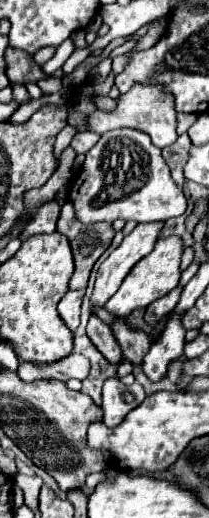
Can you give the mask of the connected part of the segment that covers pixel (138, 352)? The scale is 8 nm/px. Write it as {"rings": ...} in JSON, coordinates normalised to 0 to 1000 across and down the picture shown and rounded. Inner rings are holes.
{"rings":[[[550,616],[531,624],[531,639],[541,639],[560,662],[579,666],[589,689],[627,701],[675,701],[694,681],[713,678],[713,666],[722,666],[703,643],[675,635],[636,635],[589,616]]]}

